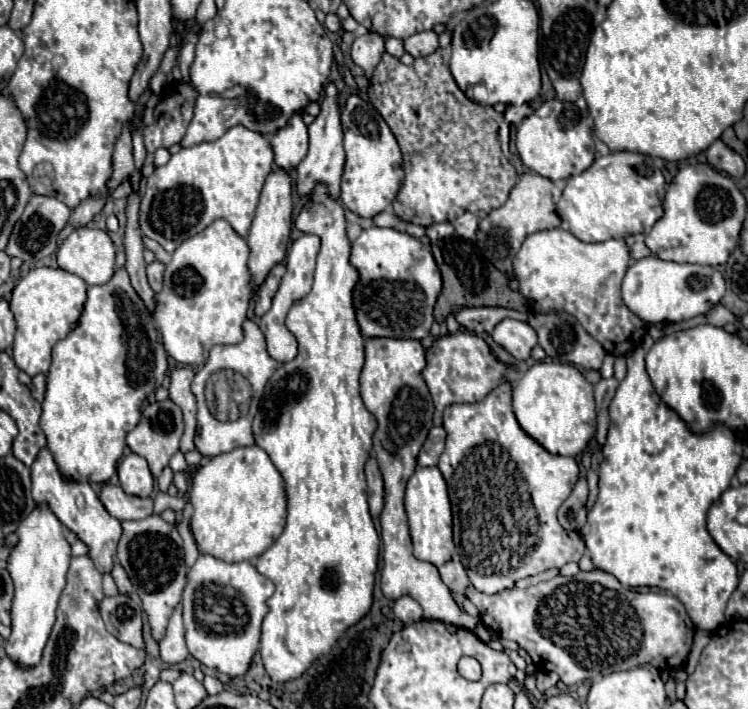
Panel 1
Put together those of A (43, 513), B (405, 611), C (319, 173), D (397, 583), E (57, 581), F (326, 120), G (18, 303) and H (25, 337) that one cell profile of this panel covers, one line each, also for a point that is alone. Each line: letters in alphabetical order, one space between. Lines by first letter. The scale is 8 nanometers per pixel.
A E
B
C F
D
G H

